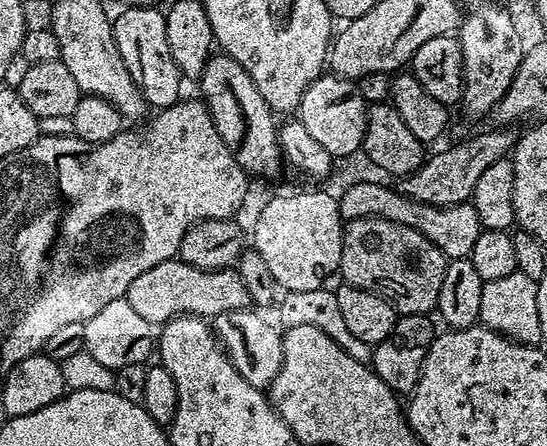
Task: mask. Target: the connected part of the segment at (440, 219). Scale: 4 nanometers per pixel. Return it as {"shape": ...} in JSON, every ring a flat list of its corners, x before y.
{"shape":[[359,181,349,186,340,194,340,215,345,221,355,218,381,217,391,222,419,230,441,251,448,260,464,260,475,245,475,240,482,231,480,219,471,201,451,206,419,203,396,188,385,187,373,181]]}

